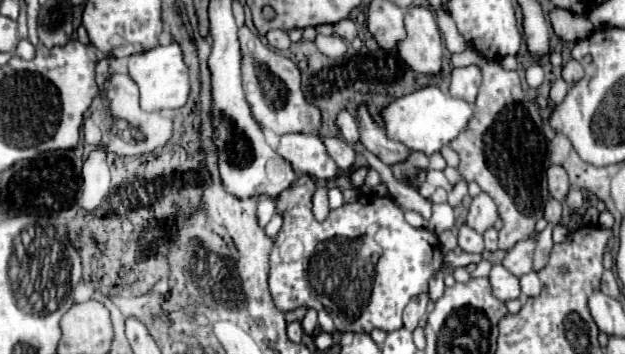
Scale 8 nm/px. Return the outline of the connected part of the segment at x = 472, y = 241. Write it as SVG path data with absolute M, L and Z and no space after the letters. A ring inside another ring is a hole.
M469 225L459 227L459 247L467 253L481 253L483 251L483 235L471 229Z

